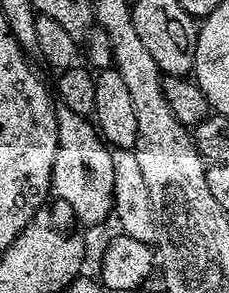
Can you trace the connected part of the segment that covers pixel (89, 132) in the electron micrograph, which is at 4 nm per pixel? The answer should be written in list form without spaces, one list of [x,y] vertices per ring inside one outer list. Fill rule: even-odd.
[[[59,107],[55,111],[57,121],[57,139],[59,150],[55,156],[55,162],[51,168],[51,180],[53,193],[56,193],[65,204],[71,208],[71,213],[83,225],[99,225],[106,217],[112,216],[115,208],[115,195],[113,185],[115,183],[115,155],[106,141],[99,136],[99,130],[88,118],[77,115],[73,111]]]

